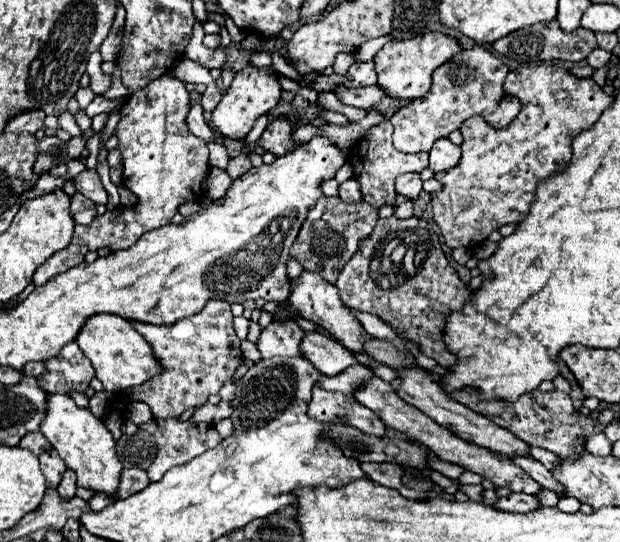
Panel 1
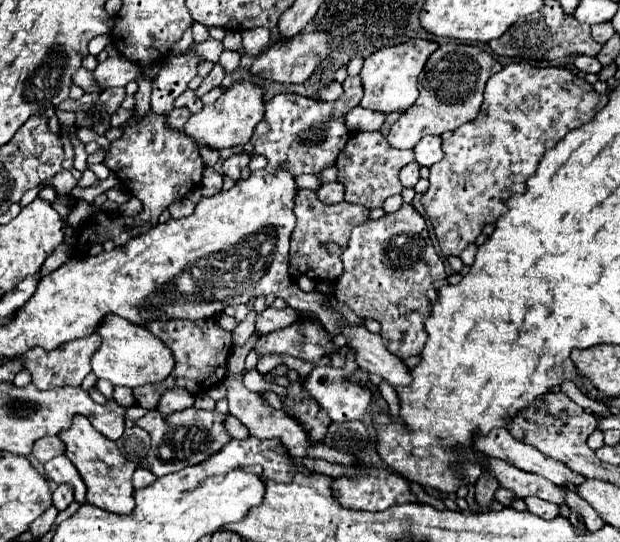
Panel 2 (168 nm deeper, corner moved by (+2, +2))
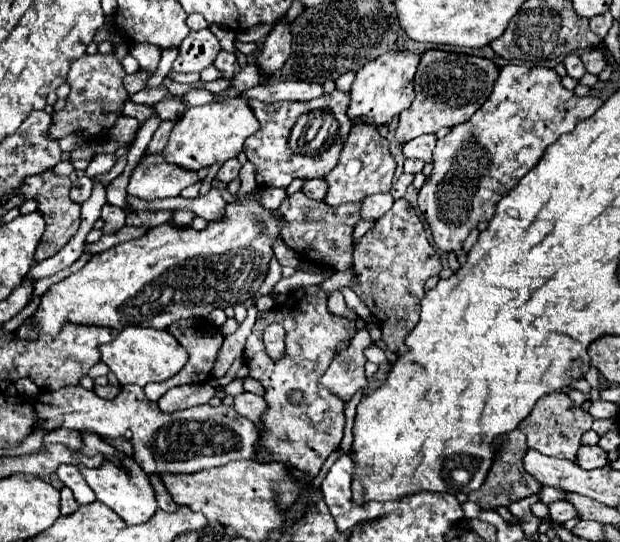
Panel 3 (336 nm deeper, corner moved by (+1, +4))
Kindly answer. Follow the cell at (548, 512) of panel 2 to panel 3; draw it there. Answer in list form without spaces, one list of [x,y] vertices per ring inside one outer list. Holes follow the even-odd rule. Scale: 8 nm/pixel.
[[[557,500],[557,502],[551,502],[547,506],[549,506],[549,518],[557,524],[563,524],[563,522],[579,516],[577,510],[567,500]]]

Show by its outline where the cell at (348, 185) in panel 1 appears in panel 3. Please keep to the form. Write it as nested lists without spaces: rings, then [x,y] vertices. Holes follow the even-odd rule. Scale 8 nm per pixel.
[[[323,178],[321,180],[307,180],[303,186],[303,192],[307,196],[311,196],[313,200],[323,200],[327,196],[327,182]]]

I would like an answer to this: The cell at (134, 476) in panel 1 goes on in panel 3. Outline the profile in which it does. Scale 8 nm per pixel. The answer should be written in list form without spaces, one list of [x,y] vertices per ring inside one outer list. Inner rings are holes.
[[[149,474],[149,482],[155,490],[155,498],[157,498],[157,504],[161,510],[167,510],[167,512],[173,512],[177,508],[177,504],[171,500],[167,488],[163,488],[163,480],[159,480],[161,474]]]

